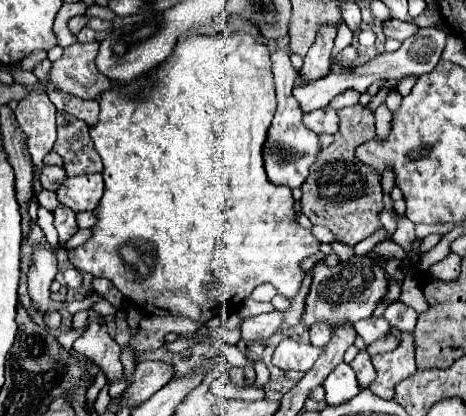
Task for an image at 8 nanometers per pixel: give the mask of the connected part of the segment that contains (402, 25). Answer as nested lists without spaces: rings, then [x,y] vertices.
[[[387,20],[383,24],[383,32],[387,38],[395,38],[399,42],[407,40],[409,36],[413,36],[415,32],[419,30],[417,24],[411,24],[411,22],[405,22],[405,20]]]

